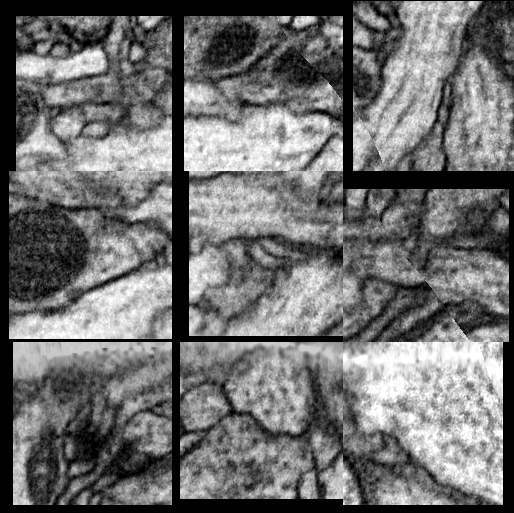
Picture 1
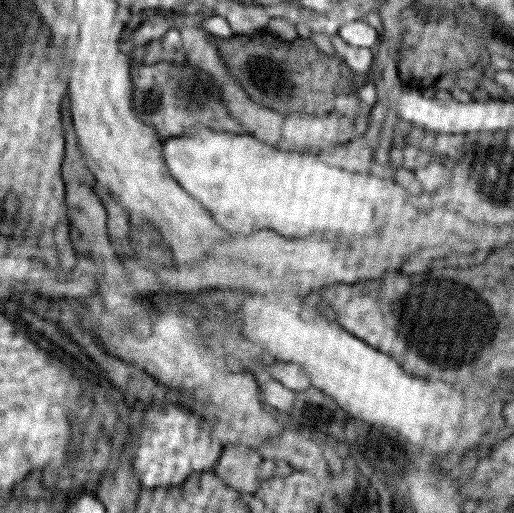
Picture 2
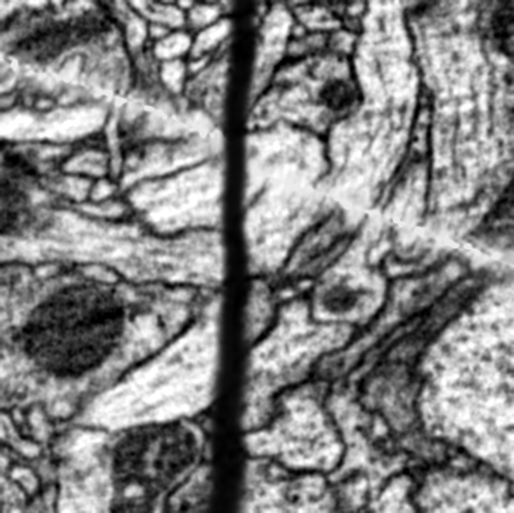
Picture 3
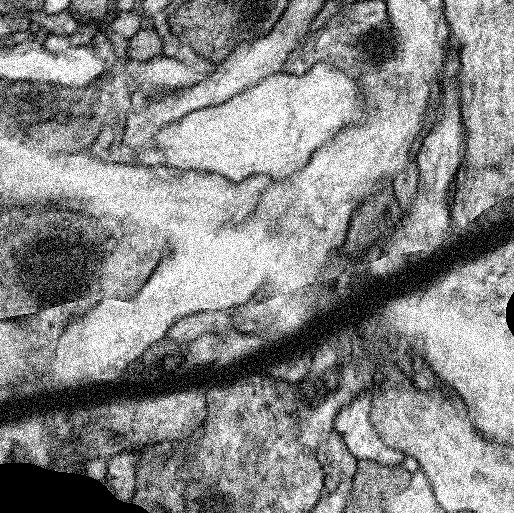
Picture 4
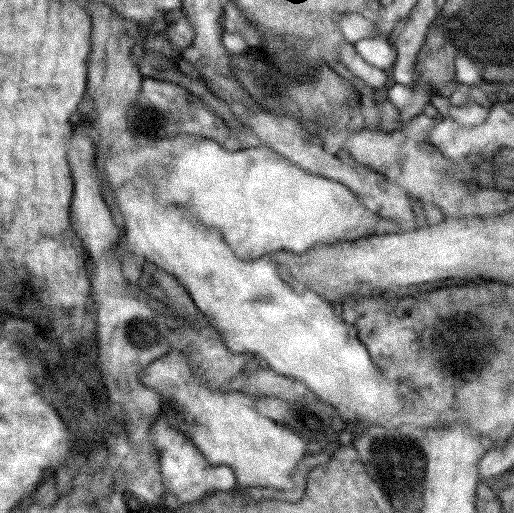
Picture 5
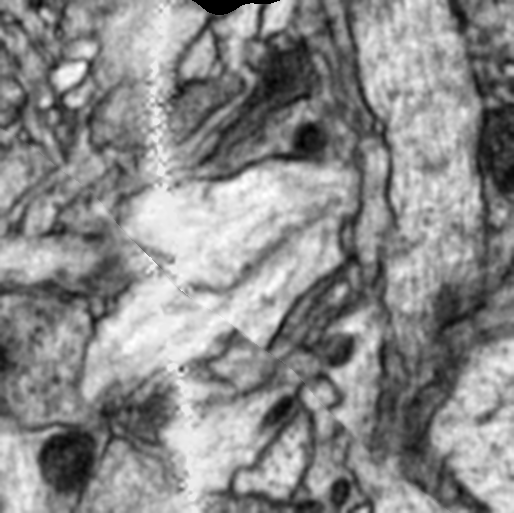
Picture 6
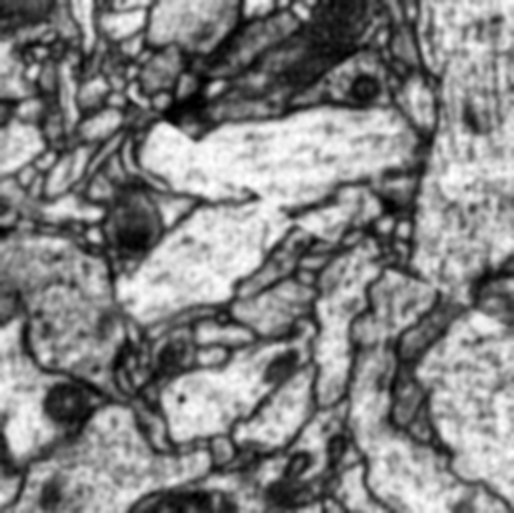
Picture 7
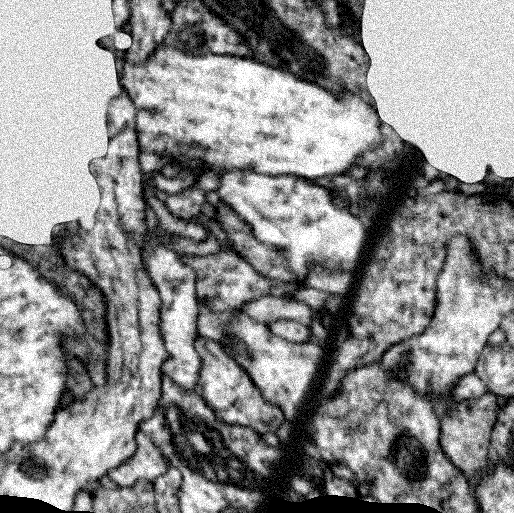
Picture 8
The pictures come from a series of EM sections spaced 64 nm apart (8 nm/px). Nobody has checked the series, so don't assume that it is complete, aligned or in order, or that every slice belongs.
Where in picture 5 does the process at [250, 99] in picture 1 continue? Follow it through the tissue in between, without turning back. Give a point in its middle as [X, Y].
[164, 110]

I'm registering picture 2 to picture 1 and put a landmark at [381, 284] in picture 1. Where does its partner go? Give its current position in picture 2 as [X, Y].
[84, 299]

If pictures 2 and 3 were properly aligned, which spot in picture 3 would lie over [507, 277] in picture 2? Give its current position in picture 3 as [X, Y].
[7, 289]

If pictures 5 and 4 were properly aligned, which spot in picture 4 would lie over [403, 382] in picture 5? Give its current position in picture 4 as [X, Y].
[77, 318]

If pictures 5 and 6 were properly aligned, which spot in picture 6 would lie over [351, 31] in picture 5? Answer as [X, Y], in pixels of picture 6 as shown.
[92, 50]

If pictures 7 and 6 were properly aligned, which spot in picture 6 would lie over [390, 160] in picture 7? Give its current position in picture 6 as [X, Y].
[348, 206]

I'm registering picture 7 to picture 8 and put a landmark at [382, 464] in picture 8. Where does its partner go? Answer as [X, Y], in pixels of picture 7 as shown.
[76, 504]

